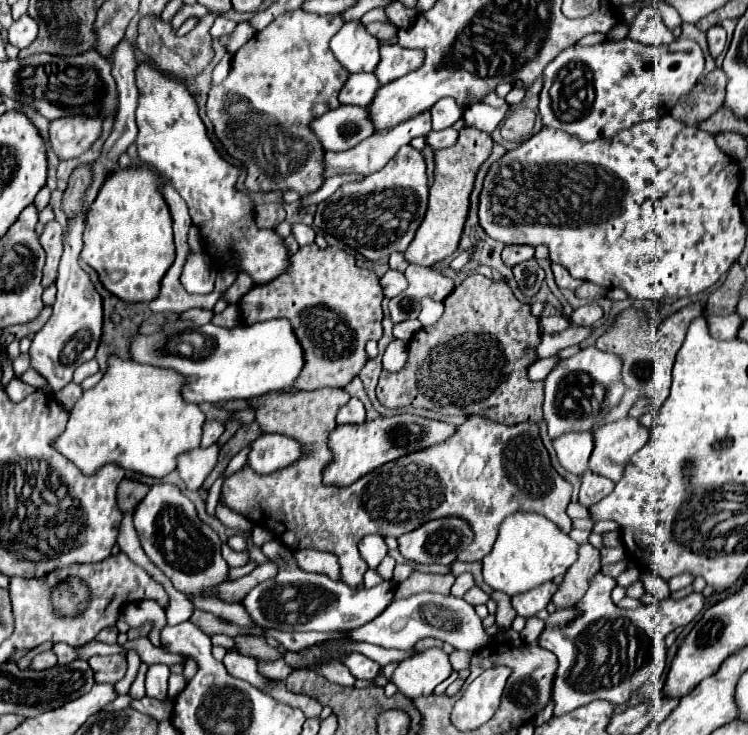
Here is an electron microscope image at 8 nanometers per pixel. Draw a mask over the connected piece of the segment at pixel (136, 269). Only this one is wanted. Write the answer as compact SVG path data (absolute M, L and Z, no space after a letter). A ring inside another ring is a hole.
M123 169L105 181L89 209L81 261L91 265L103 287L121 301L149 303L159 295L161 279L175 261L175 245L169 209L145 169Z

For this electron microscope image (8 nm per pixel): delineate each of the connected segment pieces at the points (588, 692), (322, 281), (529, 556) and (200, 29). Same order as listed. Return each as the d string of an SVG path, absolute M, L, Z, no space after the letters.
M597 573L585 597L577 603L581 609L579 619L565 629L545 629L539 637L539 643L559 659L553 687L555 715L571 713L597 699L615 705L625 703L651 675L661 675L665 671L665 637L677 627L689 625L705 605L703 593L691 593L685 599L659 601L625 611L611 601L611 589L615 585L613 577Z
M315 243L305 245L297 251L297 255L291 257L291 269L271 281L269 285L257 285L253 287L241 301L239 311L243 317L243 323L253 325L257 321L269 321L269 319L287 319L303 347L305 365L293 383L297 391L315 391L323 387L347 387L351 379L363 369L367 363L365 343L369 339L381 339L381 287L379 277L373 271L363 271L355 265L355 257L345 251L321 251Z
M513 513L501 523L493 551L483 559L483 579L491 589L509 597L531 591L547 581L563 577L577 561L577 547L579 545L549 519L537 513Z
M203 15L199 19L199 23L195 25L195 29L191 29L191 33L183 35L183 37L177 37L175 31L171 29L169 23L161 21L159 17L143 17L141 23L139 23L139 37L137 37L137 47L149 57L155 61L155 65L163 71L169 71L173 73L175 77L181 77L181 79L189 79L189 77L195 77L197 73L201 73L213 59L213 49L211 49L211 35L209 35L209 29L213 25L213 15Z

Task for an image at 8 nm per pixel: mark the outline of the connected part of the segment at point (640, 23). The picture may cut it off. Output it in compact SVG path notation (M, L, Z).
M637 15L627 23L627 39L639 41L643 45L669 45L675 41L673 33L661 25L661 15Z

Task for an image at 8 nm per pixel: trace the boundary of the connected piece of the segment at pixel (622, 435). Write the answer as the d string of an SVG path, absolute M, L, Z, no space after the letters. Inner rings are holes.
M625 417L621 421L607 423L595 433L595 449L589 457L589 471L617 483L631 455L637 453L647 439L649 429L645 429L637 419Z

